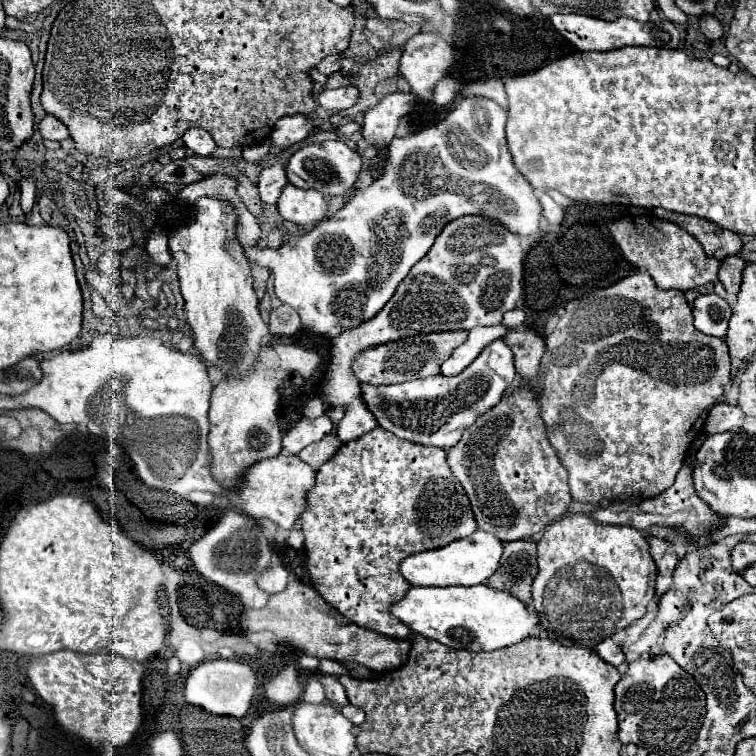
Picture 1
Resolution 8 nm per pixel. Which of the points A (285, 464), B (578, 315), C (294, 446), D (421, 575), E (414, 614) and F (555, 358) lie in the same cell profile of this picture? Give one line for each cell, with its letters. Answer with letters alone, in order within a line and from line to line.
A
B F
C
D
E

